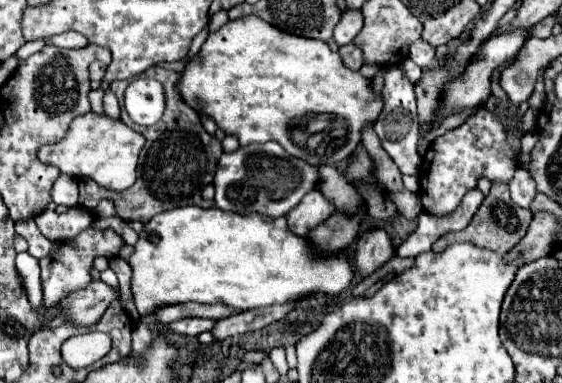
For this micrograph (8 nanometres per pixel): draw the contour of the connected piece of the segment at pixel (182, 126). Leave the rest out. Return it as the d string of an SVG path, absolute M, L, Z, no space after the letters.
M154 66L154 68L146 70L144 76L156 78L158 82L162 82L162 86L166 90L166 112L164 112L162 120L154 126L140 126L128 118L128 114L124 110L124 90L128 86L126 80L118 80L118 82L110 84L110 90L116 94L116 98L122 106L122 122L128 124L130 128L134 128L136 132L144 134L144 138L146 138L146 144L140 154L140 164L138 164L138 180L134 182L134 186L130 186L124 192L110 192L110 190L104 190L102 186L98 186L96 182L90 182L90 178L84 178L84 180L80 180L80 198L78 198L78 204L86 210L96 210L96 206L102 198L110 198L116 204L118 218L140 220L142 224L146 224L156 214L178 208L178 206L194 204L194 206L210 208L212 202L202 198L202 188L212 184L214 170L218 166L218 158L222 156L222 142L216 136L210 136L202 128L202 122L200 122L196 110L190 108L182 100L180 92L178 92L180 74Z

